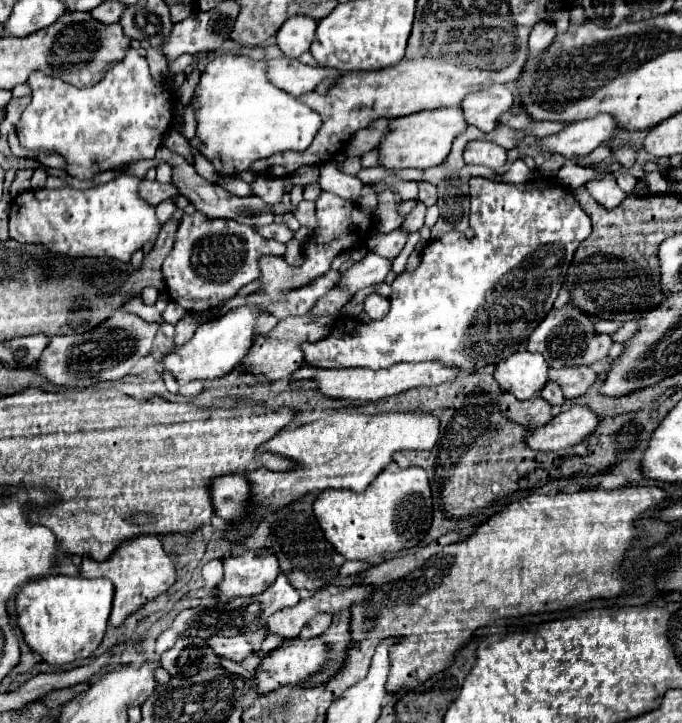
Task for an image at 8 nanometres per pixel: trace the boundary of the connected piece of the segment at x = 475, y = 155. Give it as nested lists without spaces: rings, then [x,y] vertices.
[[[472,140],[464,148],[464,162],[466,164],[480,164],[492,170],[502,170],[508,164],[506,150],[488,140]]]

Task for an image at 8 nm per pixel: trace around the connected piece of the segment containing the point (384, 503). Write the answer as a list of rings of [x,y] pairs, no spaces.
[[[392,462],[360,494],[350,490],[324,490],[314,502],[314,516],[326,540],[346,560],[364,560],[414,548],[422,542],[432,522],[428,474],[420,466],[400,468]]]

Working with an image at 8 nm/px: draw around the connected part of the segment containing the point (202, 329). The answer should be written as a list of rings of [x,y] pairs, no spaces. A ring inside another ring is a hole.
[[[244,306],[226,316],[200,324],[186,344],[174,346],[168,354],[162,356],[162,370],[170,372],[178,384],[186,384],[192,380],[212,380],[228,374],[250,350],[252,338],[256,334],[254,324],[260,314],[264,314],[264,308]]]

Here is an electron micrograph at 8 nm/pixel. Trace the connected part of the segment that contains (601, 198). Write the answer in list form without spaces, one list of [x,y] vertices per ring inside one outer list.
[[[612,174],[604,176],[602,180],[592,180],[586,184],[586,188],[590,190],[590,194],[600,202],[604,204],[606,208],[616,208],[624,198],[626,194],[620,190],[620,186],[616,184],[616,178]]]

